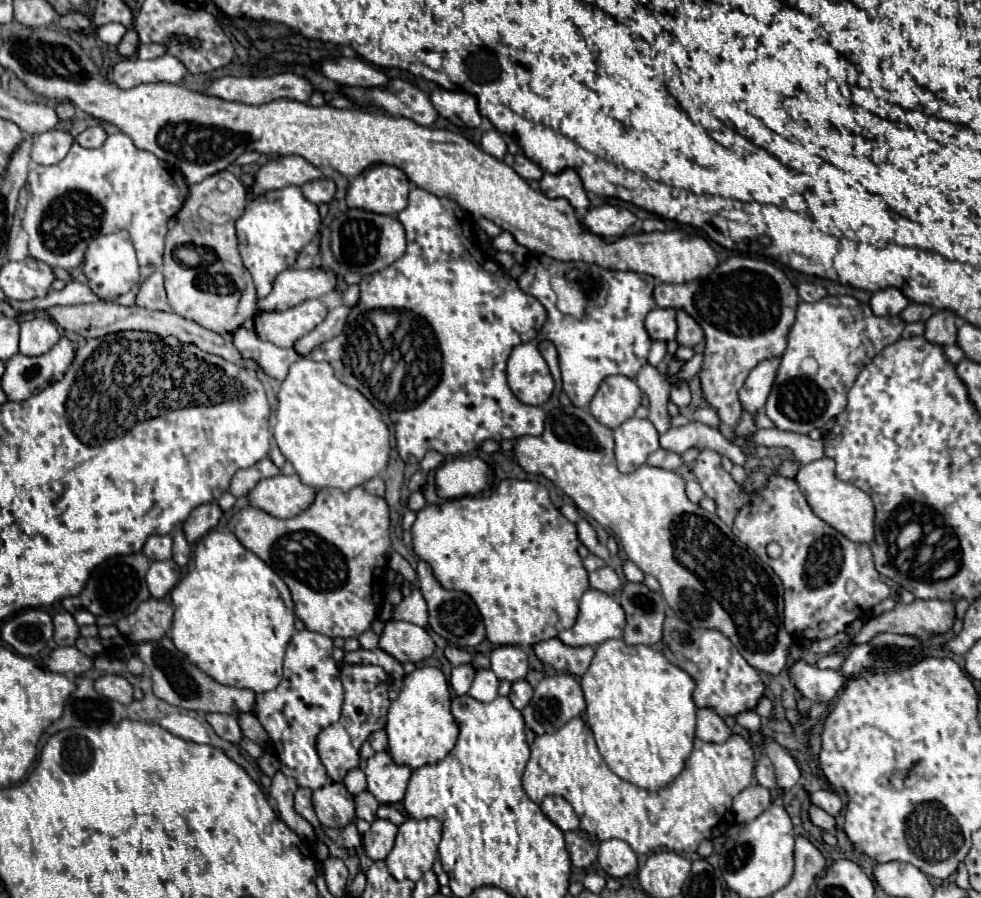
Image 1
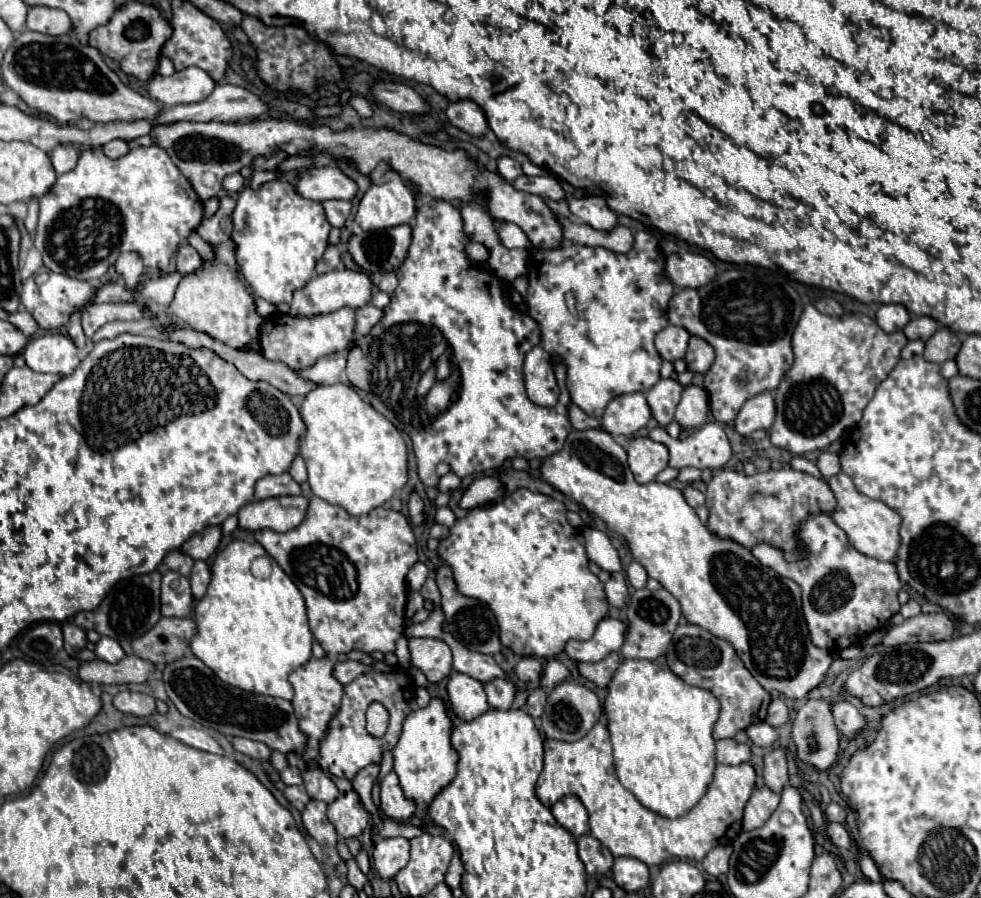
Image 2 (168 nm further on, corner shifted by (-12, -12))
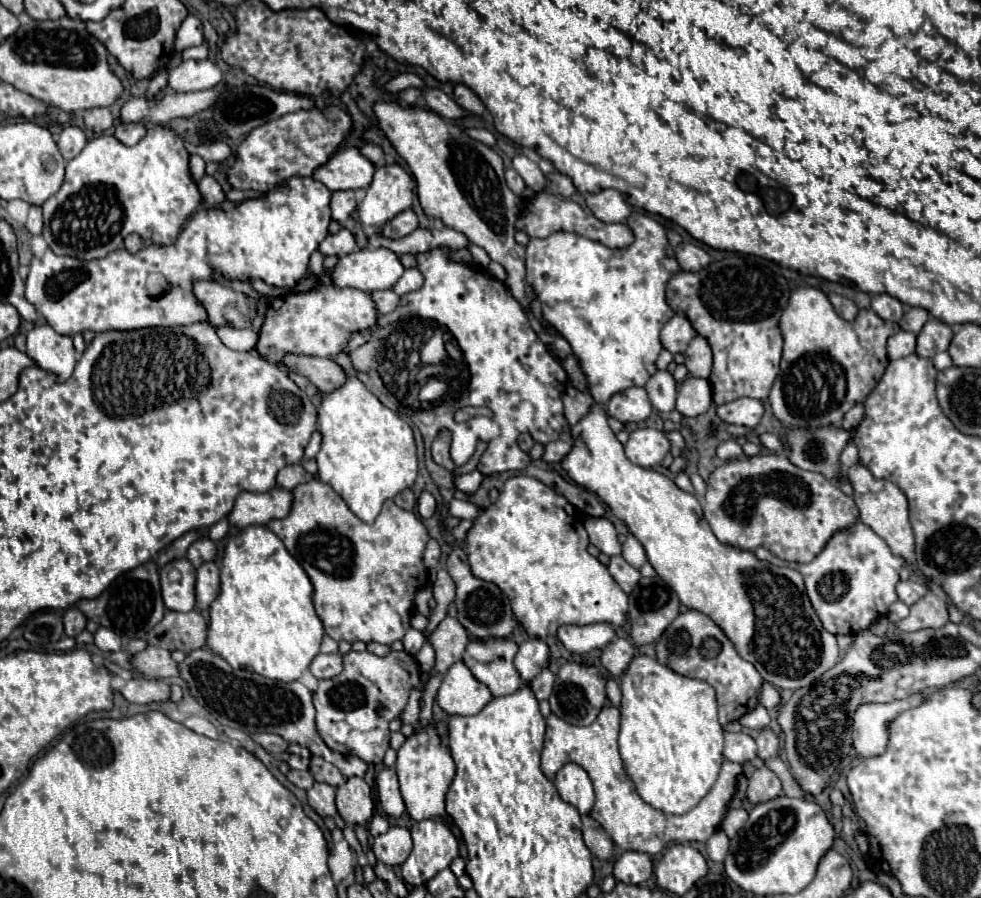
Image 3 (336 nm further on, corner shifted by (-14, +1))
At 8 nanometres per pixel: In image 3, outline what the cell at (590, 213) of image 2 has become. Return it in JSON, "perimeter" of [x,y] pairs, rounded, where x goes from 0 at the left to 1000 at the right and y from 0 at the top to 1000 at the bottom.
{"perimeter":[[[613,212],[609,216],[598,216],[600,234],[615,247],[637,247],[643,238],[641,227],[629,212]]]}

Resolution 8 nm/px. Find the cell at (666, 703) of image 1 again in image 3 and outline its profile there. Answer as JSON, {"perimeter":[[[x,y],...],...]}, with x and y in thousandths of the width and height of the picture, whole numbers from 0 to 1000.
{"perimeter":[[[649,731],[635,751],[633,762],[633,815],[631,837],[637,860],[645,869],[651,886],[666,900],[678,906],[698,906],[713,895],[713,891],[727,878],[737,844],[737,811],[731,804],[729,768],[721,759],[706,759],[706,755],[688,751],[684,744],[672,739],[668,733]]]}

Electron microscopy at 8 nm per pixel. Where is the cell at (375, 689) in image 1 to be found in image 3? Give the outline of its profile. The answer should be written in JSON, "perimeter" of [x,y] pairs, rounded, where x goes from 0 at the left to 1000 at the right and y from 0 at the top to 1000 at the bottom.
{"perimeter":[[[376,726],[350,728],[348,751],[325,757],[325,766],[319,771],[325,820],[337,835],[388,851],[399,824],[397,804],[411,793],[417,773],[427,757],[427,742],[415,726],[399,726],[390,733]]]}

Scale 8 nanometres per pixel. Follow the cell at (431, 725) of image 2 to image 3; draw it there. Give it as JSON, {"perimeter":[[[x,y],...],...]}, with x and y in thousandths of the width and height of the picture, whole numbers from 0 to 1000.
{"perimeter":[[[439,806],[413,824],[413,829],[405,837],[403,857],[407,864],[407,875],[415,898],[415,906],[419,909],[419,913],[427,915],[454,906],[454,884],[464,864],[464,849]]]}

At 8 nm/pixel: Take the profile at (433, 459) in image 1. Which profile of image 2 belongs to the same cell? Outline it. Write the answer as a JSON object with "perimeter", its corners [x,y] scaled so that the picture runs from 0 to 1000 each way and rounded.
{"perimeter":[[[460,524],[460,527],[456,527],[456,529],[452,529],[450,533],[448,533],[448,547],[452,547],[452,549],[458,549],[458,547],[462,547],[462,545],[466,545],[470,540],[470,533]]]}

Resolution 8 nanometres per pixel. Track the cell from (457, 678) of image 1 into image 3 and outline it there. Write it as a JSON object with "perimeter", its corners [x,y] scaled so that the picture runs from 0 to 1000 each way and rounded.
{"perimeter":[[[466,737],[454,748],[443,780],[460,797],[482,797],[501,782],[501,777],[496,764],[492,764],[472,737]]]}

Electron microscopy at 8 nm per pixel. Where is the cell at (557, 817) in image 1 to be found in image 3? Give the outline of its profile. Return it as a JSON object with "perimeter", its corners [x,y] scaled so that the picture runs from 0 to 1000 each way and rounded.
{"perimeter":[[[578,849],[568,862],[566,862],[566,875],[572,884],[572,889],[580,895],[584,895],[592,906],[600,906],[607,893],[604,875],[600,862],[586,849]]]}

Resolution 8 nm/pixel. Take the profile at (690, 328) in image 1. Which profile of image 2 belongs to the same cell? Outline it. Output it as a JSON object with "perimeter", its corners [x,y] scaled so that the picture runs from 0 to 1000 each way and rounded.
{"perimeter":[[[715,375],[702,378],[698,404],[706,415],[719,415],[725,409],[727,400],[729,400],[729,391],[727,391],[727,386],[723,386],[723,382],[719,382],[719,378],[715,378]]]}

